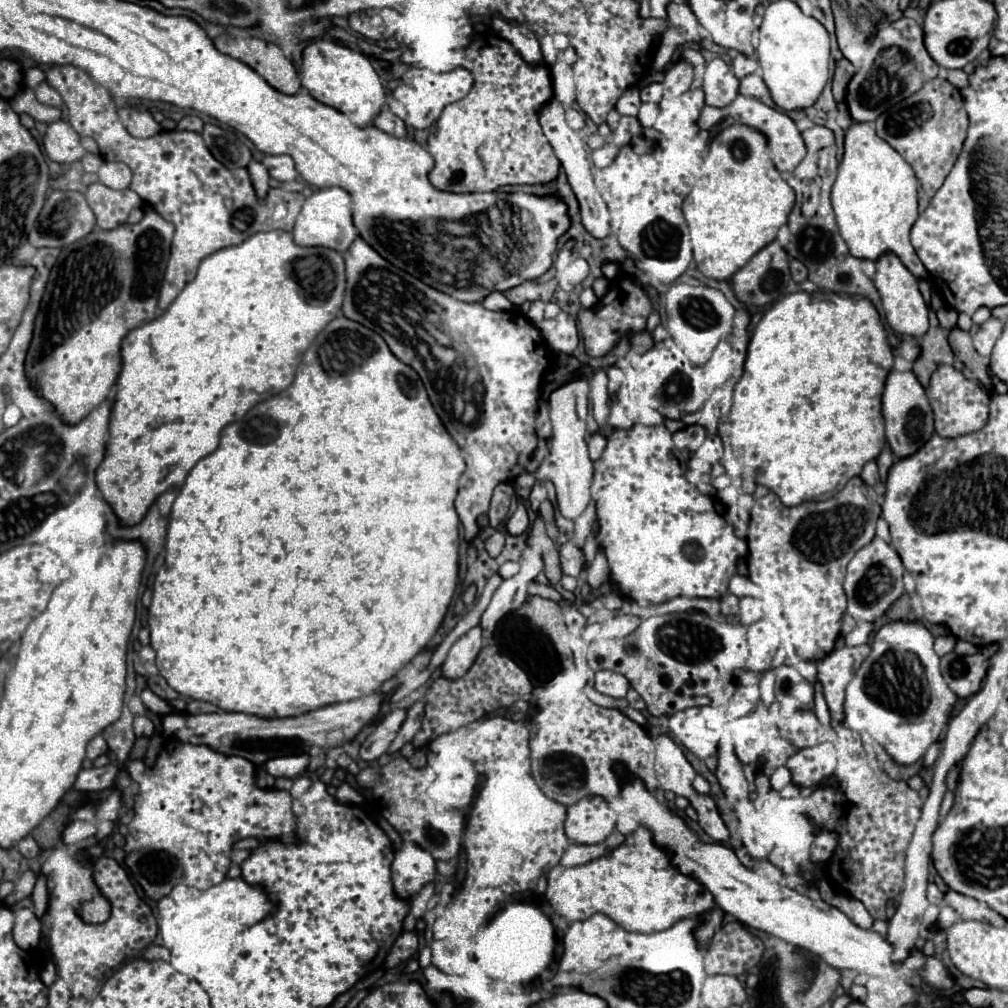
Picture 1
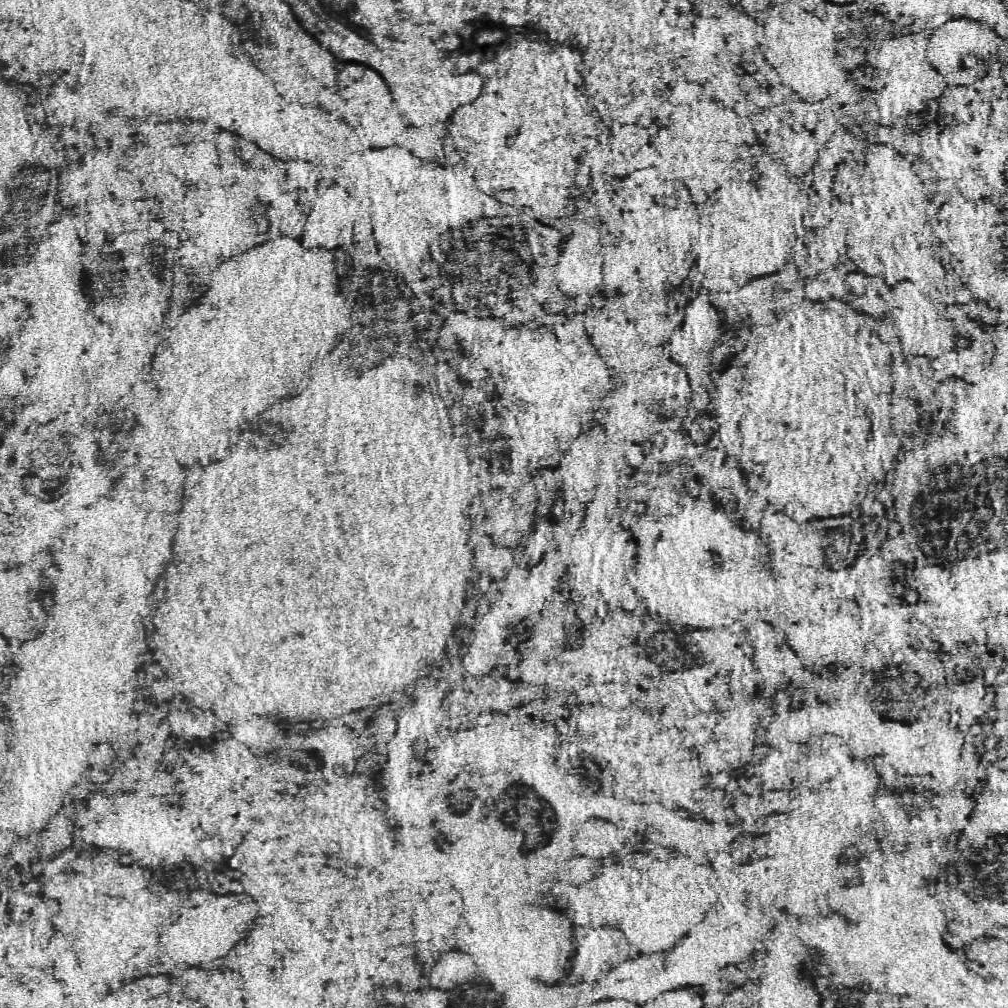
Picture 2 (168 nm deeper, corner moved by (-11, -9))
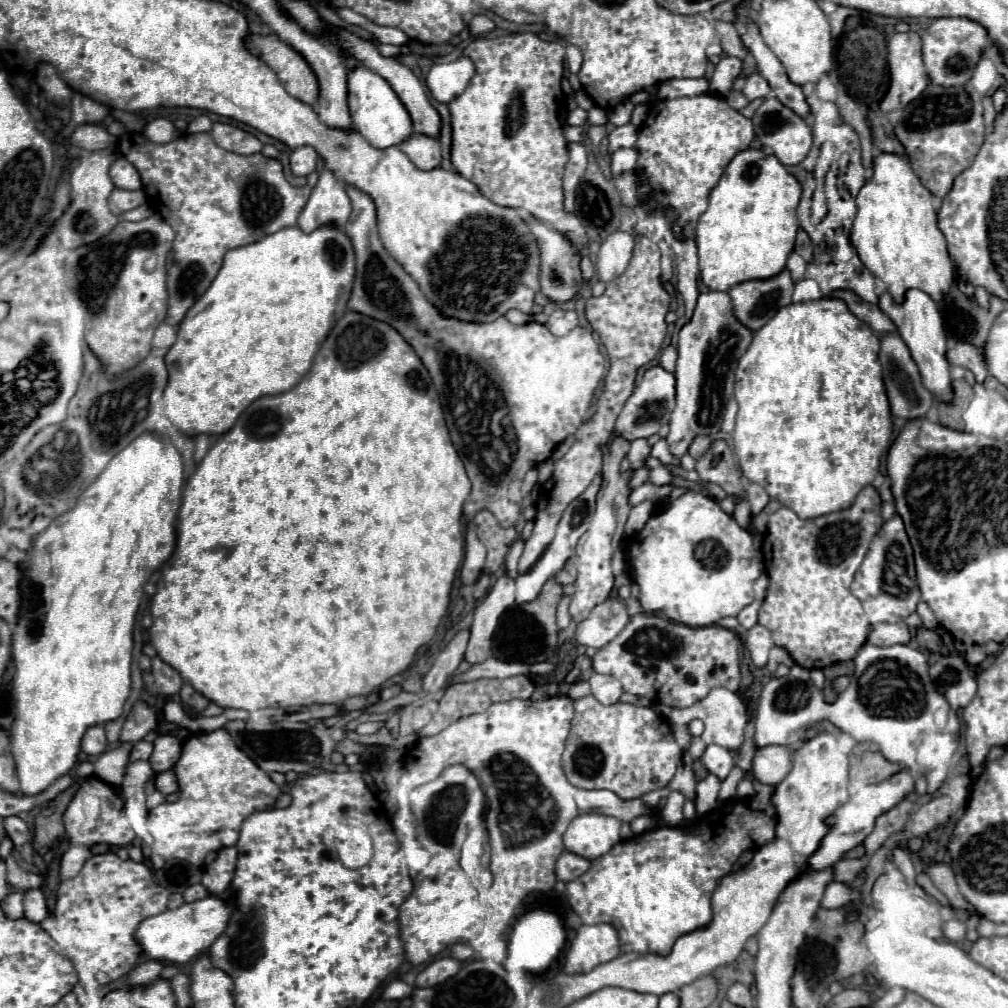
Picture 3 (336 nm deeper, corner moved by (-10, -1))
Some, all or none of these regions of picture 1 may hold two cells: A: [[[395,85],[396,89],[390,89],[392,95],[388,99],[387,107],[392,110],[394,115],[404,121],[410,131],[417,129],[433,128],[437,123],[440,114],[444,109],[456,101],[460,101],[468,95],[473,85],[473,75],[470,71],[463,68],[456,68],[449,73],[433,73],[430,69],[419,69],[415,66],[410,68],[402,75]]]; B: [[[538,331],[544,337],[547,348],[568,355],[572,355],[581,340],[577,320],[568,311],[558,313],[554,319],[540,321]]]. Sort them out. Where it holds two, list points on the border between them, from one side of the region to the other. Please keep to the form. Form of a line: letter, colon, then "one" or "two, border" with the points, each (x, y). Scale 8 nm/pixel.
A: one
B: one

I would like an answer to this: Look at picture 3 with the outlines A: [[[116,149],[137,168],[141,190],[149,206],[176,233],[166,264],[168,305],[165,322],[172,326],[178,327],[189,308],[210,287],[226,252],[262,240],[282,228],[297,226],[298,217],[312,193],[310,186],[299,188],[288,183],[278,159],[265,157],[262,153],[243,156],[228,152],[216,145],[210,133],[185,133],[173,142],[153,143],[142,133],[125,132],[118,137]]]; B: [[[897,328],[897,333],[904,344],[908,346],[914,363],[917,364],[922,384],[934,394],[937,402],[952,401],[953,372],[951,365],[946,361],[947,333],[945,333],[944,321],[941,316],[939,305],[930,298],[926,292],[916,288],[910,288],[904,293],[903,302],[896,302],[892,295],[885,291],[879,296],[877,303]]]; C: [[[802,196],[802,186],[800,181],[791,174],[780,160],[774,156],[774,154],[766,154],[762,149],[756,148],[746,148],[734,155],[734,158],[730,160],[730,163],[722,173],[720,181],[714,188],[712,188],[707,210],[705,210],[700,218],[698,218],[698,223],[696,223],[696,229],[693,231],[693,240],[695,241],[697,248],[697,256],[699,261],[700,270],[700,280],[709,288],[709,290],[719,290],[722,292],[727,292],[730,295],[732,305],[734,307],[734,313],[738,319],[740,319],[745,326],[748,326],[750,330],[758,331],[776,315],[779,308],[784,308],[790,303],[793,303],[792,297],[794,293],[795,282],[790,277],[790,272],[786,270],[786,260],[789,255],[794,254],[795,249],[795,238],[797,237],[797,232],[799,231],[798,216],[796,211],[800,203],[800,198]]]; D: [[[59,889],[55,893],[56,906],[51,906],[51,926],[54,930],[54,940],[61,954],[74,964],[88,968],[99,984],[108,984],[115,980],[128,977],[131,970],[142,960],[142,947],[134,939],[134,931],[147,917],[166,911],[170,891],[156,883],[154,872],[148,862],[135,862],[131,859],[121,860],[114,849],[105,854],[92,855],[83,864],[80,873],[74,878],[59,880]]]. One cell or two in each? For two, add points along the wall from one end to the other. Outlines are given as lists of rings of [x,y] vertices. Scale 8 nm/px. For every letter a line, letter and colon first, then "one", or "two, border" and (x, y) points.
A: one
B: one
C: two, border (785, 269), (769, 277), (741, 281), (727, 290)
D: one

